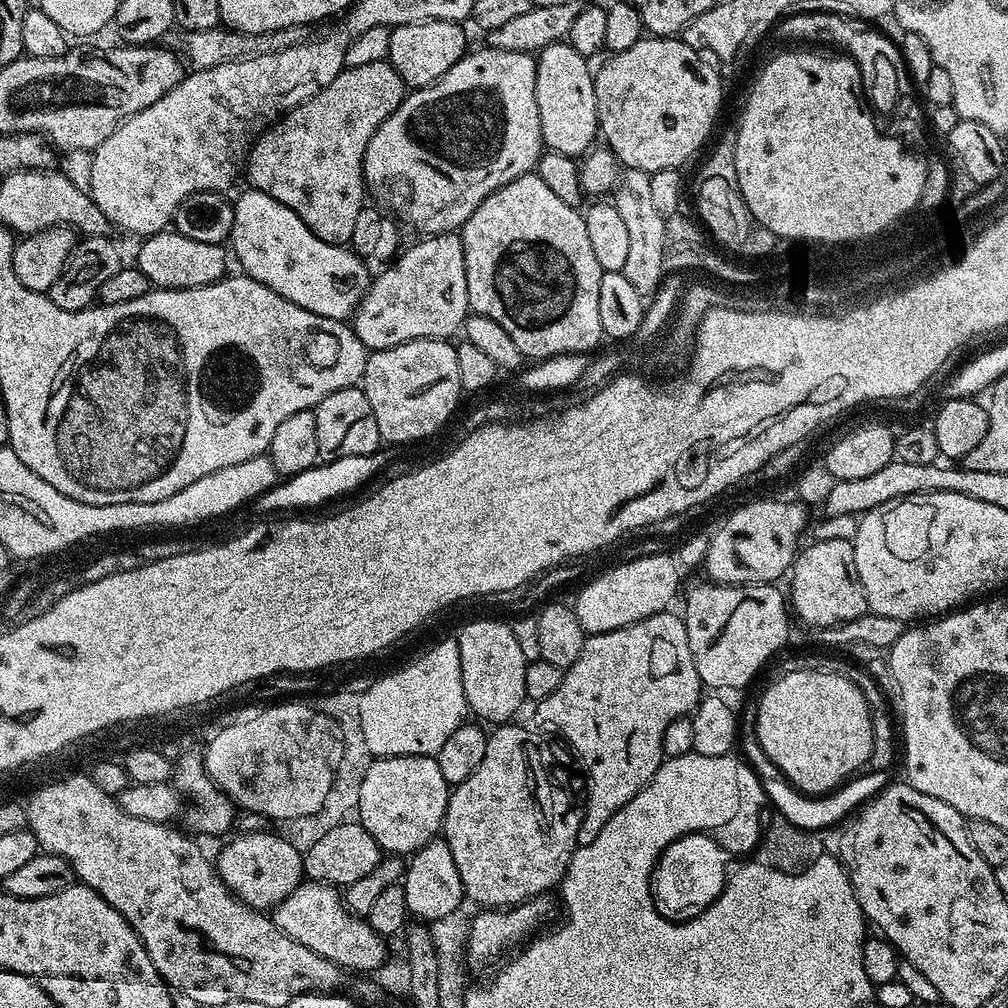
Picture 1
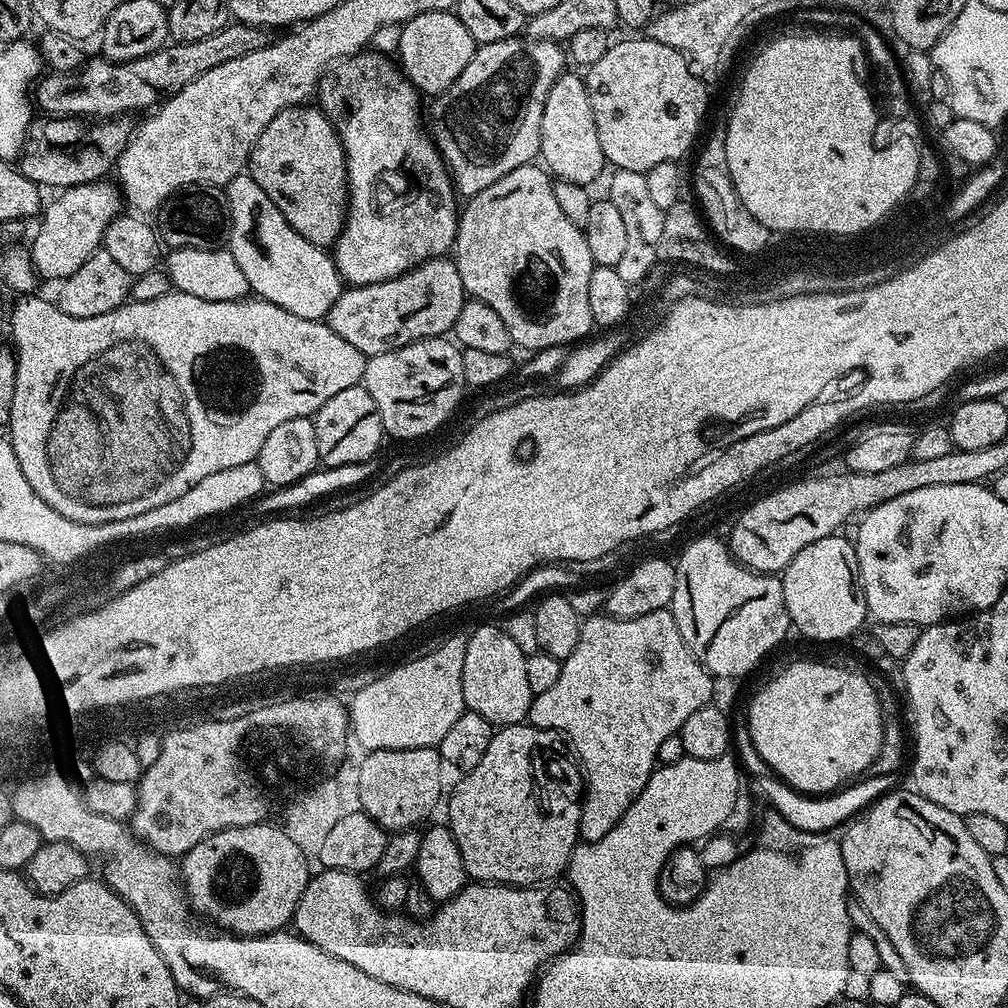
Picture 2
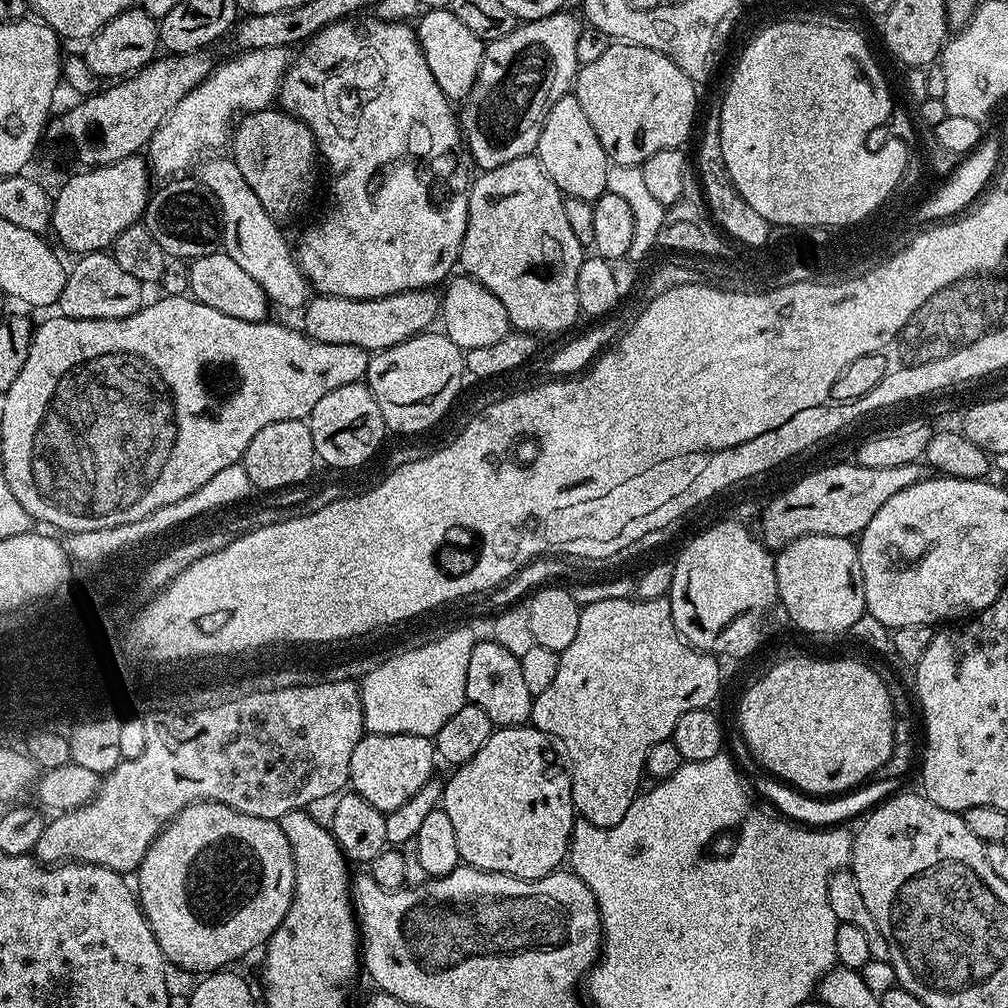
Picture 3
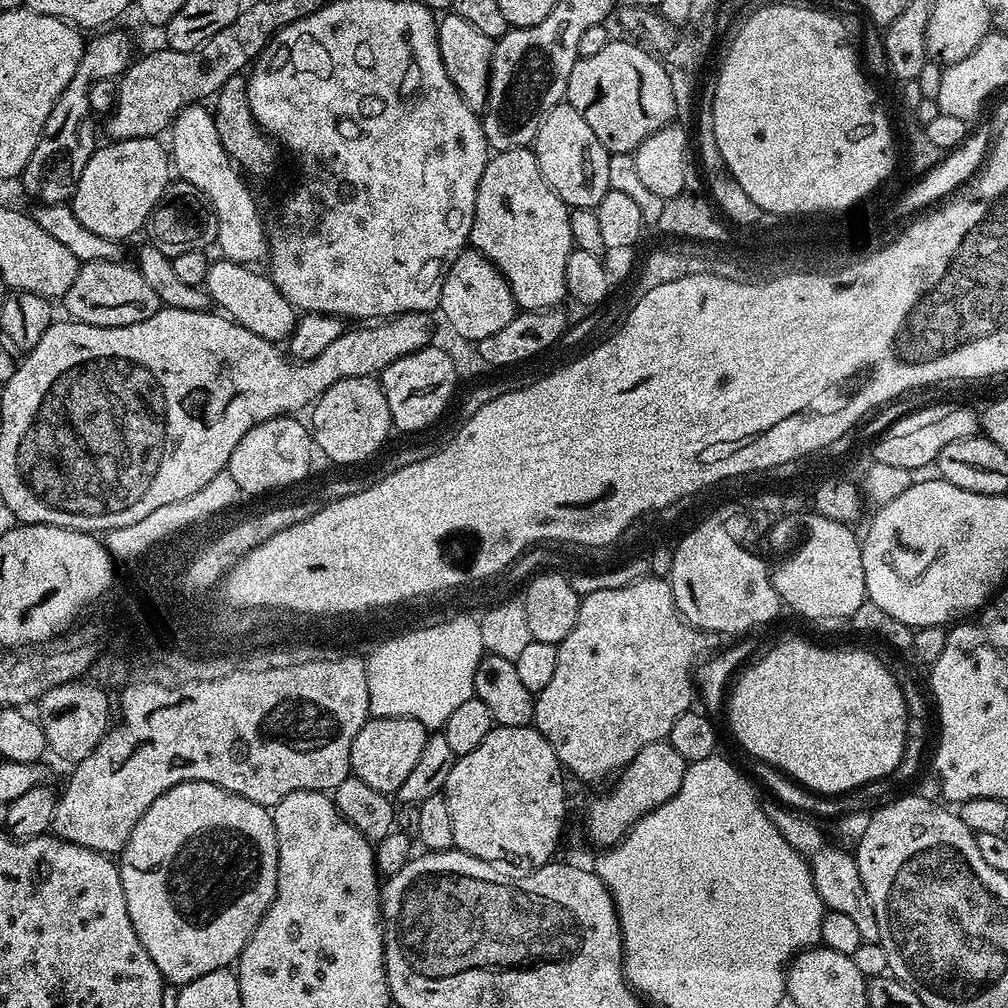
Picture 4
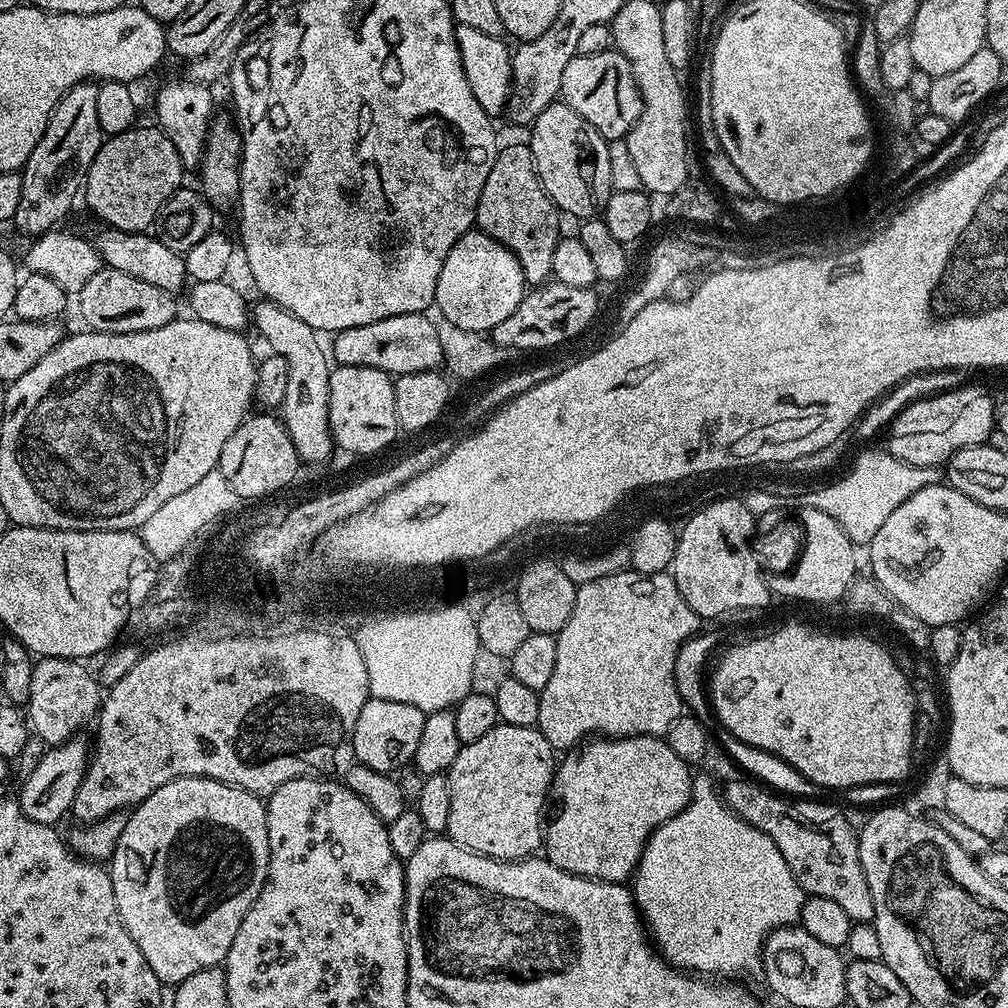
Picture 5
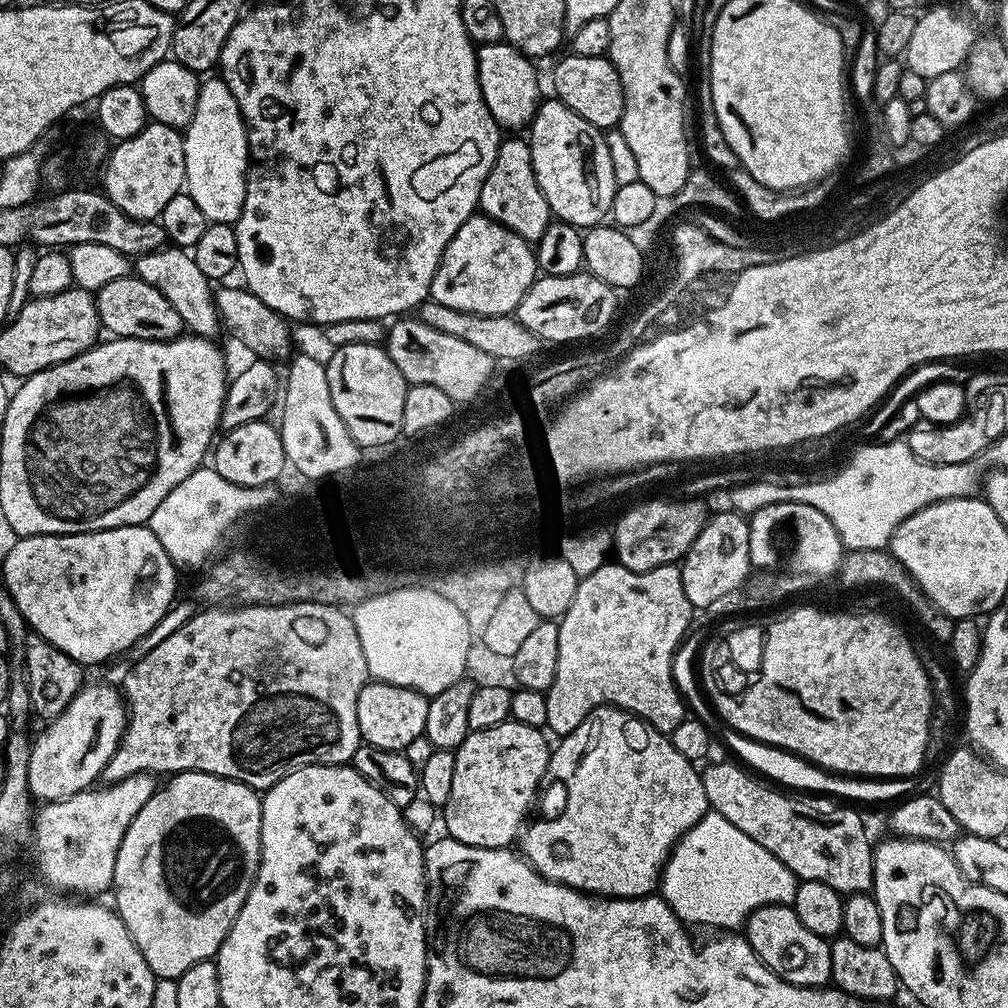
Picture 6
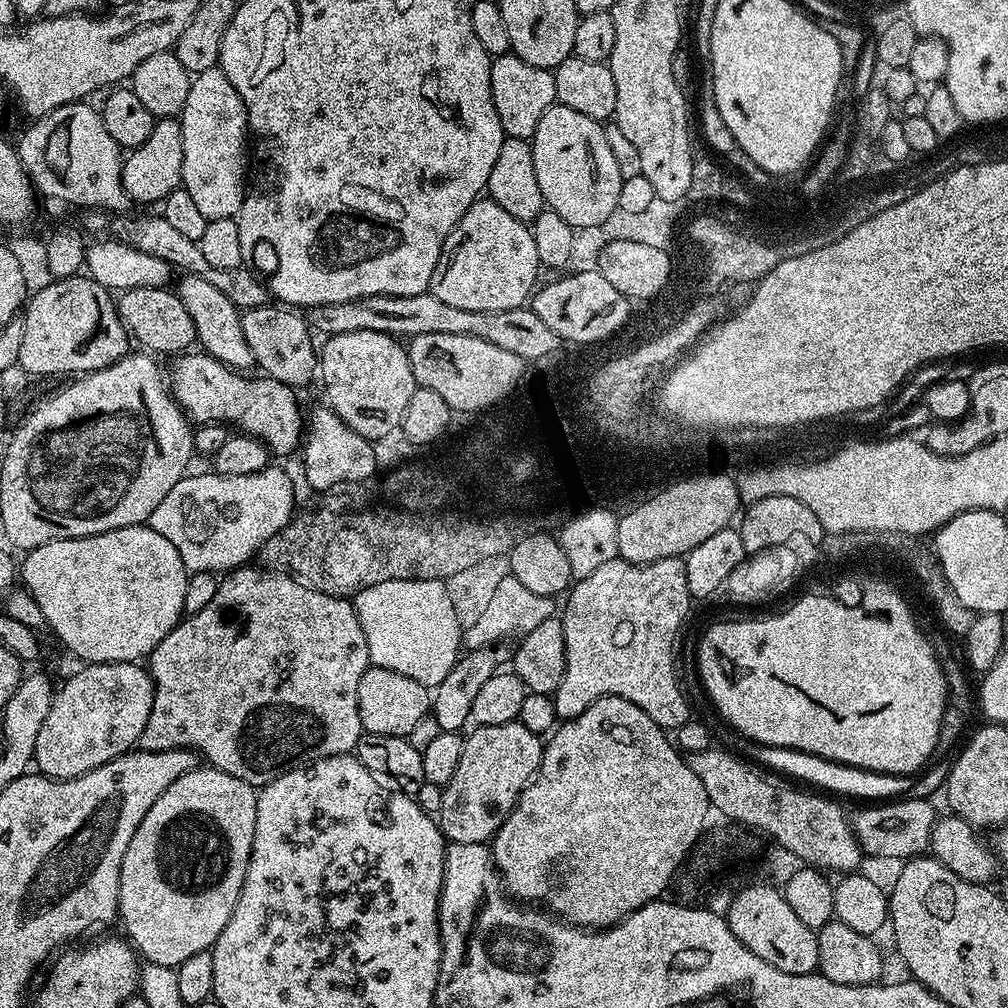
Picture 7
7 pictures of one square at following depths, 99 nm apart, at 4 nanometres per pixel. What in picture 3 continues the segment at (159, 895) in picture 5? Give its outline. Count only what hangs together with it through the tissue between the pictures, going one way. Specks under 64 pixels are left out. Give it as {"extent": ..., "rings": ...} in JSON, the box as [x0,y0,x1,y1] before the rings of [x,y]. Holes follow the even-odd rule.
{"extent":[134,800,294,974],"rings":[[[199,800],[196,804],[188,804],[179,814],[170,821],[156,836],[156,840],[142,858],[139,868],[134,873],[134,888],[138,893],[140,908],[144,911],[144,917],[148,919],[150,930],[162,950],[165,961],[169,965],[181,968],[184,972],[196,972],[195,974],[207,974],[217,970],[227,969],[235,960],[243,958],[247,952],[263,949],[268,939],[278,930],[282,918],[290,910],[290,902],[294,898],[294,858],[290,850],[290,842],[286,842],[286,834],[280,829],[279,823],[266,818],[254,818],[250,814],[242,814],[225,804],[219,804],[213,800]]]}

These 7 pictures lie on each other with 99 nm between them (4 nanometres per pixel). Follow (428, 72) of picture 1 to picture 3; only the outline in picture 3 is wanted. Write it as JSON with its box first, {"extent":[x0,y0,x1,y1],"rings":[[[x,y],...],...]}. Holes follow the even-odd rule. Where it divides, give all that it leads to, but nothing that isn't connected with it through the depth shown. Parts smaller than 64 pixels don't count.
{"extent":[415,7,485,101],"rings":[[[451,7],[429,8],[419,17],[419,20],[420,24],[415,25],[416,37],[422,46],[426,66],[430,66],[430,74],[434,74],[434,82],[438,82],[442,94],[446,94],[449,100],[467,101],[478,78],[478,70],[482,66],[485,41],[480,40],[478,34],[474,34],[474,30],[469,30],[452,13]]]}

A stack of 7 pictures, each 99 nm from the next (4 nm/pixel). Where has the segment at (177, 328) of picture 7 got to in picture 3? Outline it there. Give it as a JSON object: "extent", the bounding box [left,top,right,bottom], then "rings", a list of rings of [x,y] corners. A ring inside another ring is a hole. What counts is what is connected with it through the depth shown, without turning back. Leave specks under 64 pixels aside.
{"extent":[59,251,145,320],"rings":[[[107,251],[81,255],[76,265],[71,265],[68,281],[60,295],[59,315],[72,320],[113,320],[134,314],[145,303],[145,285],[134,274],[122,270]]]}

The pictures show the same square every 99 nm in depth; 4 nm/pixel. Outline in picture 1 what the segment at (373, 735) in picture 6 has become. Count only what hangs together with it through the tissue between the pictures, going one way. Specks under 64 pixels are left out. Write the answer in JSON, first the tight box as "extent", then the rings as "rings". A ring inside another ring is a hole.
{"extent":[359,756,450,854],"rings":[[[435,756],[373,759],[362,781],[359,824],[378,842],[381,853],[411,854],[441,835],[449,791],[450,785],[442,778]]]}

